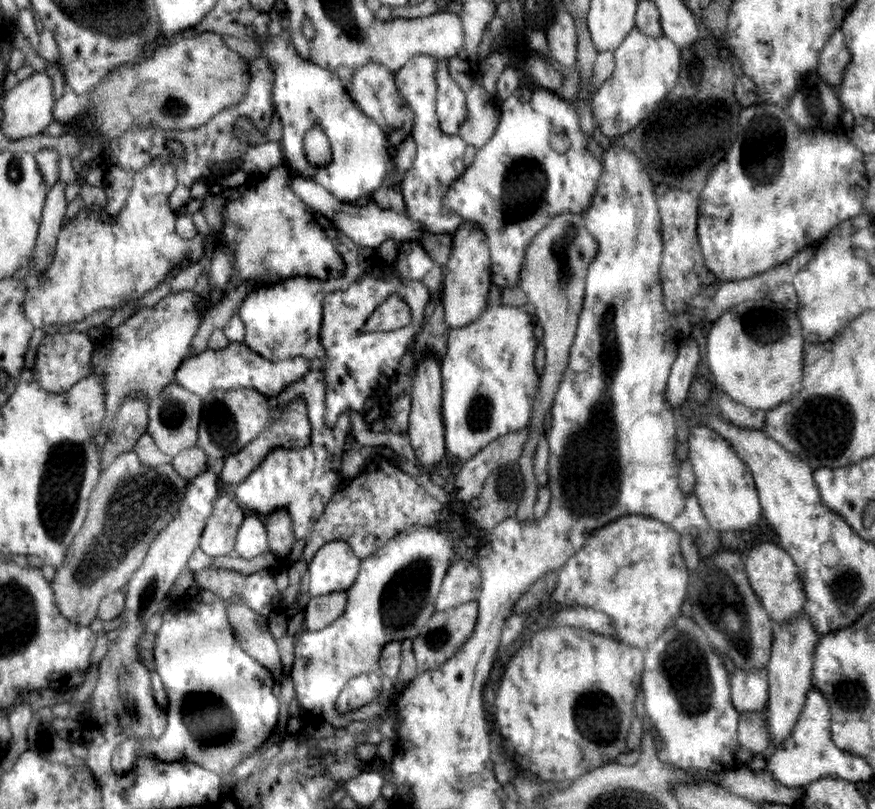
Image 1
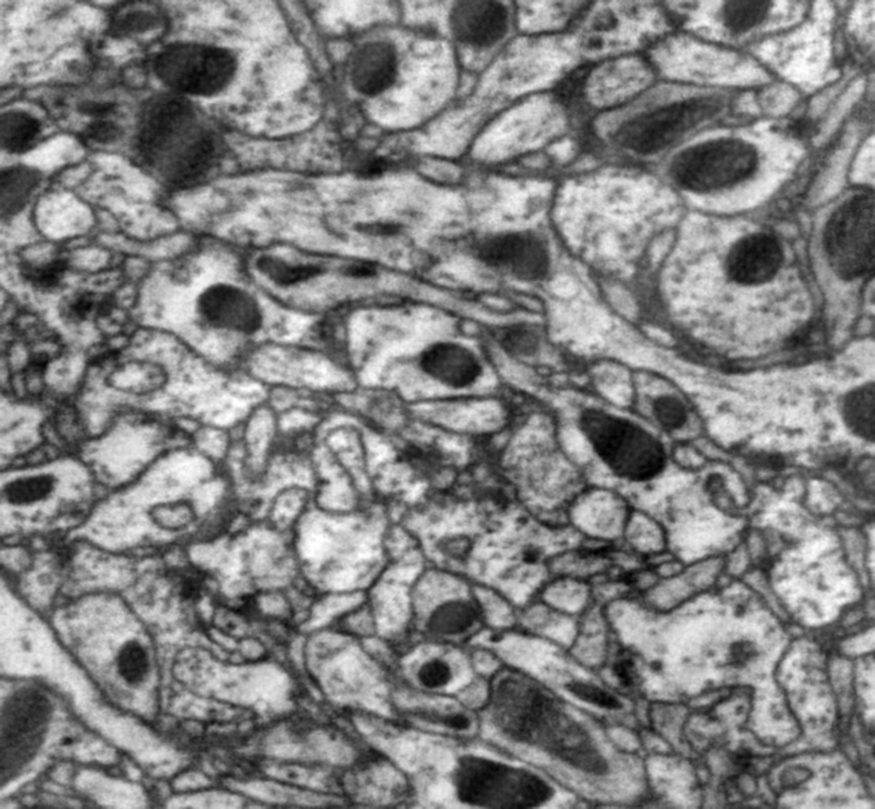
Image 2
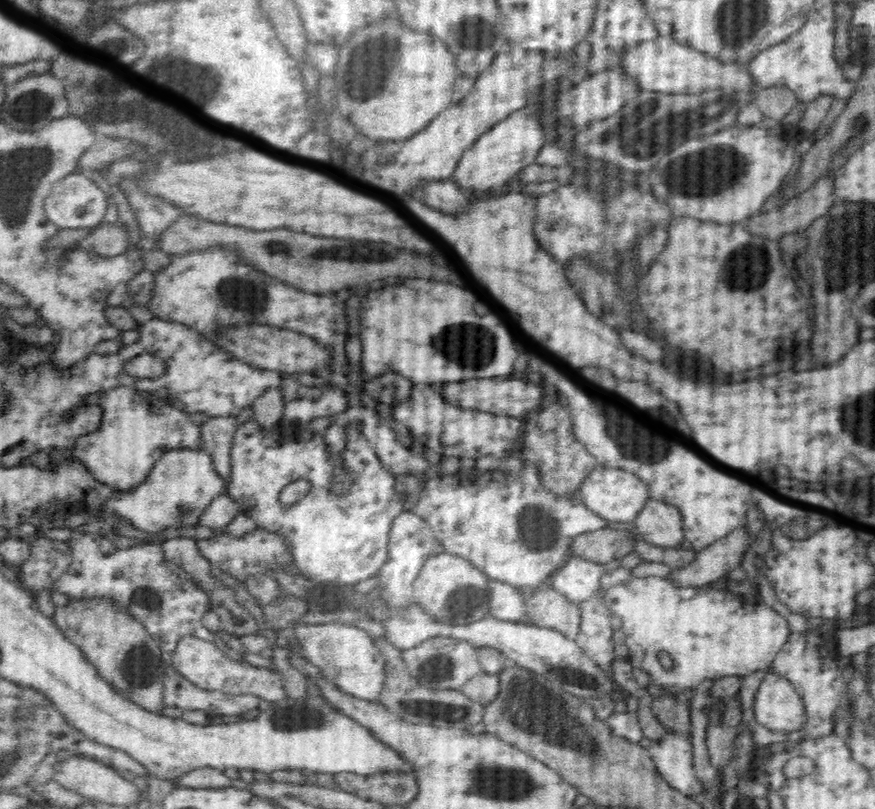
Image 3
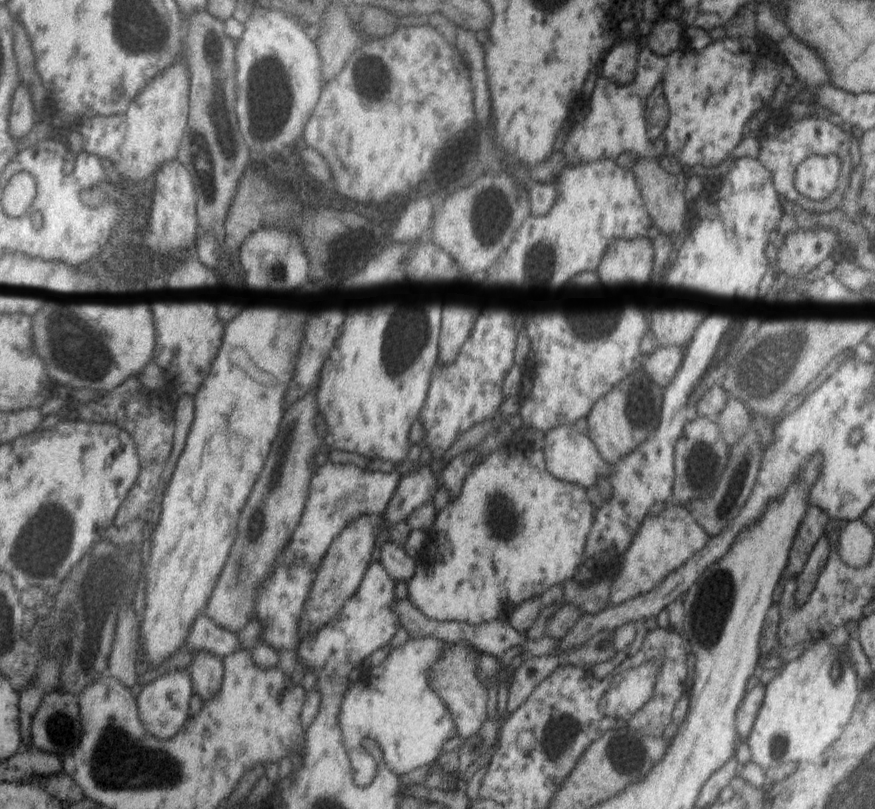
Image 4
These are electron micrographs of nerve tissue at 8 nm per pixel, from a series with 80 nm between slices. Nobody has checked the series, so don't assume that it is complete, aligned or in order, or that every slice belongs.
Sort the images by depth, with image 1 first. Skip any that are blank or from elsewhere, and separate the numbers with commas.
1, 2, 3, 4

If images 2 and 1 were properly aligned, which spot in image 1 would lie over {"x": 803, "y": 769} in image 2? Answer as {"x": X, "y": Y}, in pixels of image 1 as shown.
{"x": 89, "y": 786}

